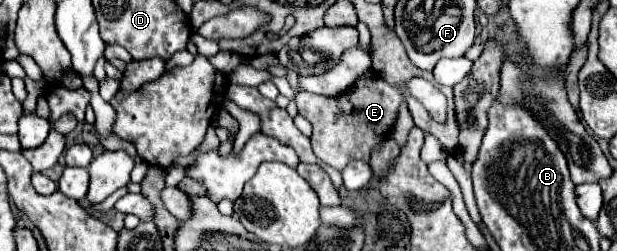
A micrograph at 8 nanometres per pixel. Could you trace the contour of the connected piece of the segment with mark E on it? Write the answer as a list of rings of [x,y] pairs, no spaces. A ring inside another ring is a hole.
[[[288,69],[288,83],[296,91],[296,105],[298,113],[304,115],[312,123],[312,149],[318,159],[328,163],[330,167],[342,171],[352,159],[370,161],[370,155],[376,147],[382,145],[386,133],[392,131],[398,119],[398,107],[406,103],[406,95],[416,97],[422,101],[430,117],[438,123],[446,123],[446,97],[444,93],[426,79],[414,77],[408,83],[390,85],[386,79],[372,75],[372,77],[358,77],[350,89],[346,89],[338,97],[314,95],[298,87],[300,75]]]

